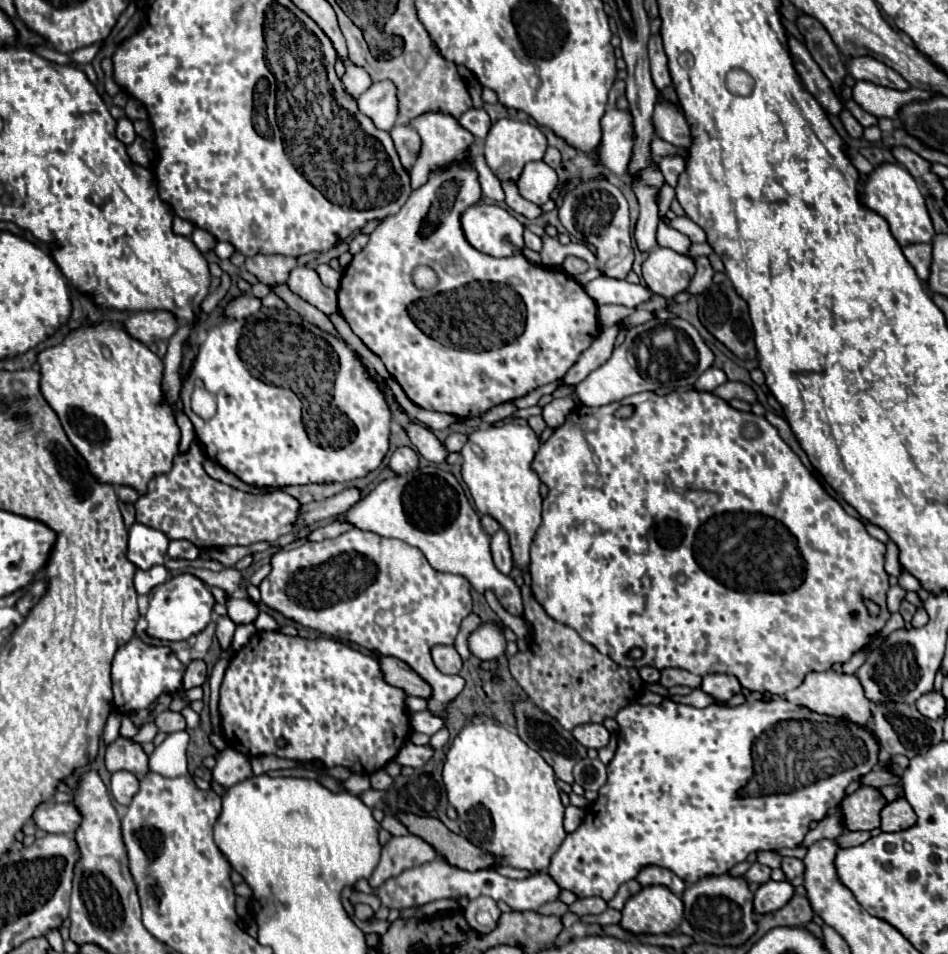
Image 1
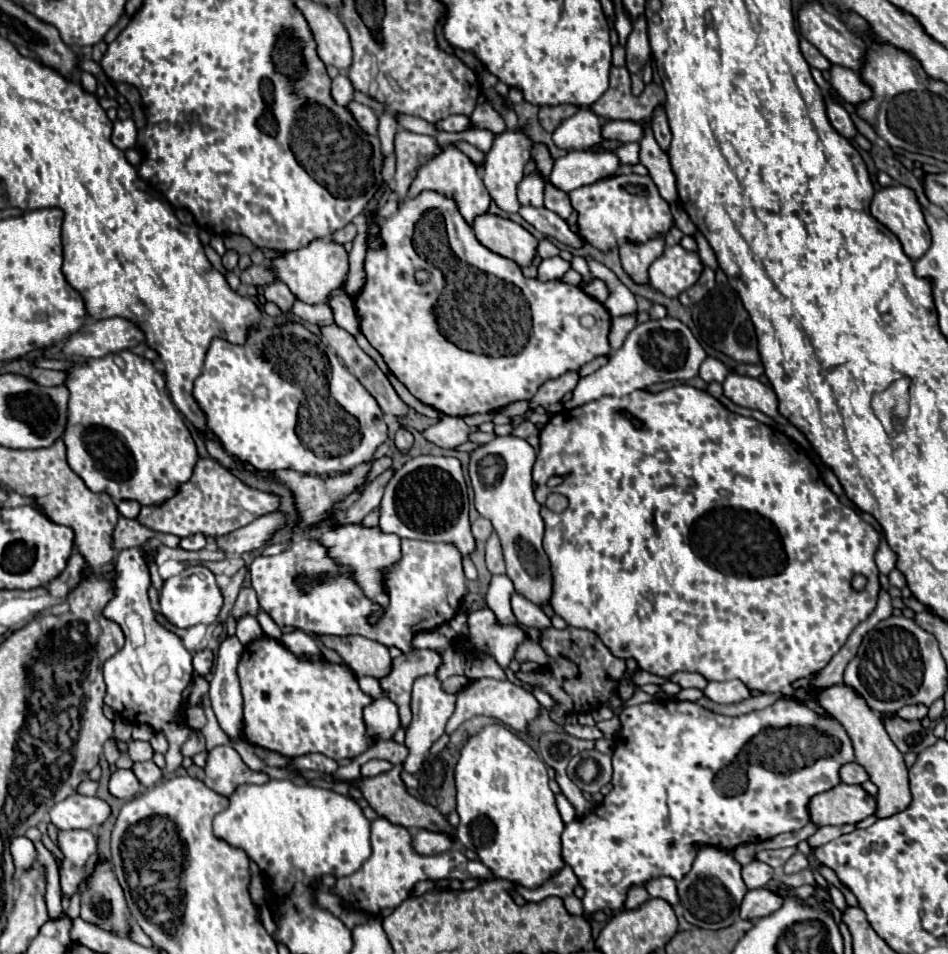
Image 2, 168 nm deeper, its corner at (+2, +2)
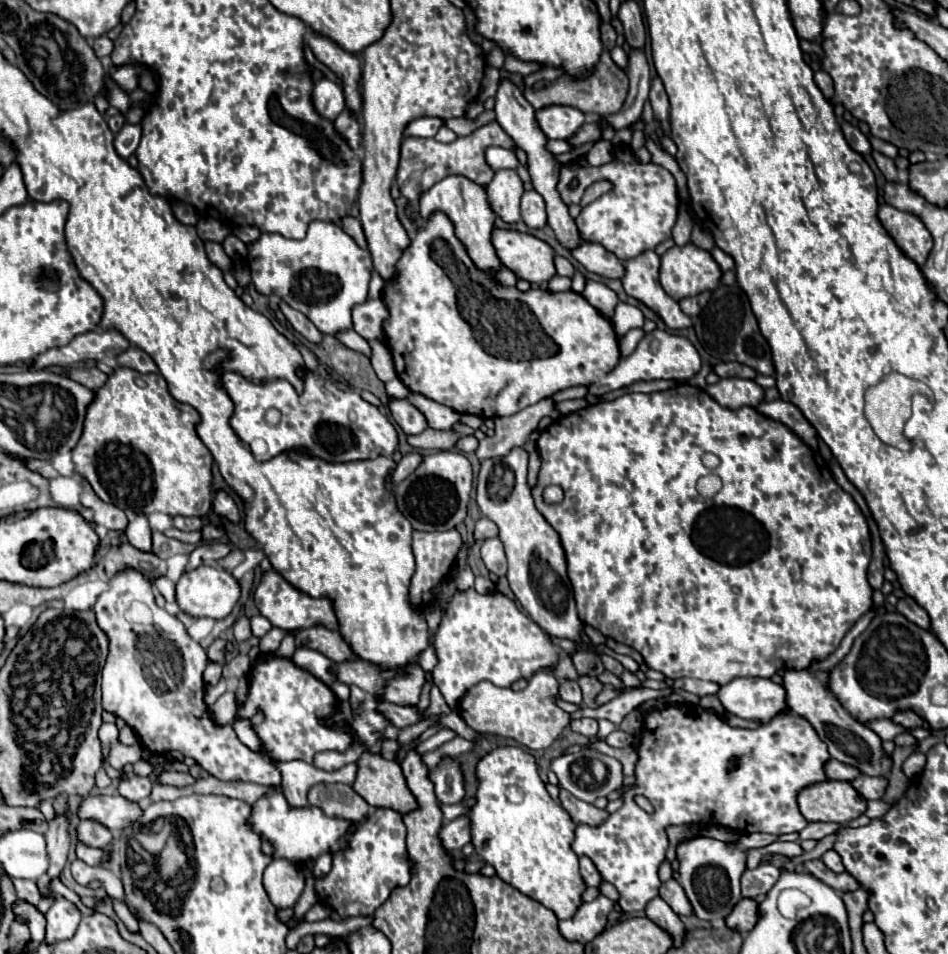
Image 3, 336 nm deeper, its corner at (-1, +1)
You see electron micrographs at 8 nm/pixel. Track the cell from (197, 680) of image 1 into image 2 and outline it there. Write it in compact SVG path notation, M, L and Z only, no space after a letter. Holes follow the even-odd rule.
M204 648L204 650L194 654L194 670L200 676L206 676L212 670L212 664L214 664L214 654L210 648Z

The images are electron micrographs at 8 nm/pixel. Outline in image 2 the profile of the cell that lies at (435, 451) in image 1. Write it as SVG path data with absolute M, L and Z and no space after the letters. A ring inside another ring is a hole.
M334 324L322 328L322 338L338 354L338 358L346 364L346 368L358 378L358 382L376 398L384 414L400 418L406 416L408 406L398 398L396 390L388 382L386 374L376 366L376 362L356 344L352 334Z

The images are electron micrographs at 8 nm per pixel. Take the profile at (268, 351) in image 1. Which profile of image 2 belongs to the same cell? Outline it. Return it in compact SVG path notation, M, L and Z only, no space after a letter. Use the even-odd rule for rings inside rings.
M291 321L275 330L266 326L252 328L244 346L230 344L222 338L212 340L202 374L194 382L194 398L206 414L208 428L220 438L228 454L250 462L256 470L290 468L306 474L334 474L350 470L362 462L372 462L376 448L388 438L384 414L378 408L378 402L366 392L366 388L362 388L362 384L358 384L338 356L322 352L316 344L319 344L319 339L313 333L302 324ZM256 386L266 386L268 396L256 398ZM324 396L330 406L328 424L324 424Z

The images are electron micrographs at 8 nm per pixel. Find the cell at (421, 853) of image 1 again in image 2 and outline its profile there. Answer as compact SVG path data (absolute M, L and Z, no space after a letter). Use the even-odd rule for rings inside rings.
M418 830L412 838L414 850L418 854L440 854L454 846L454 840L446 832L430 832L430 830Z

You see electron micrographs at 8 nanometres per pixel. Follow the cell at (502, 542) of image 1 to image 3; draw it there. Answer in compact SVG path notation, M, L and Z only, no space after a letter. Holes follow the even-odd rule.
M499 537L493 539L485 539L485 543L481 545L481 559L485 563L485 567L499 575L505 577L507 573L507 563L505 563L505 551L503 551L503 543Z

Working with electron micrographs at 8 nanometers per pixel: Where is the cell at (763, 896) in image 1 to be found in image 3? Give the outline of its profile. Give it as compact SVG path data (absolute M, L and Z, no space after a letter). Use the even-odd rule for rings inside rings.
M741 899L733 913L727 917L727 925L737 931L749 933L759 921L759 903L755 899Z

